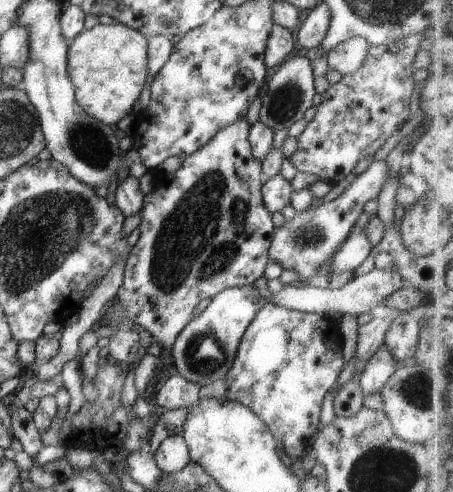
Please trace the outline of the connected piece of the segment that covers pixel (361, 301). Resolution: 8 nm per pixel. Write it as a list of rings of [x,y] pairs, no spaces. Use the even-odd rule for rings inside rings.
[[[376,267],[367,274],[356,275],[352,280],[349,280],[344,286],[338,289],[323,289],[320,287],[296,287],[294,285],[282,288],[276,294],[267,299],[270,304],[276,304],[280,308],[286,310],[297,310],[309,313],[318,313],[326,315],[330,311],[347,314],[370,313],[382,300],[386,300],[388,296],[394,294],[396,290],[407,287],[409,285],[406,280],[400,276],[400,272],[396,268],[394,270],[380,270]]]

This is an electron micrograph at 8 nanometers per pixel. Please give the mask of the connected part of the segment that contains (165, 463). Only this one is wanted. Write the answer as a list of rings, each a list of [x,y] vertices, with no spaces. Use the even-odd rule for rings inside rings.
[[[172,435],[165,438],[154,455],[158,468],[166,474],[180,472],[190,460],[190,451],[184,437]]]

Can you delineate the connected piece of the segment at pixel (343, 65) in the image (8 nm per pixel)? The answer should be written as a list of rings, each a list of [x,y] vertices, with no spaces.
[[[352,37],[344,40],[328,51],[328,66],[342,76],[358,70],[368,54],[371,44],[364,37]]]

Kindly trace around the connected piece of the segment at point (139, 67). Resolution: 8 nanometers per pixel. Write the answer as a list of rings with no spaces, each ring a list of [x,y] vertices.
[[[113,21],[108,25],[99,23],[92,29],[84,29],[72,39],[67,52],[68,76],[73,84],[77,103],[86,111],[86,114],[97,121],[111,125],[116,124],[127,114],[134,113],[132,106],[142,94],[148,80],[148,46],[149,42],[144,34],[125,24]]]

